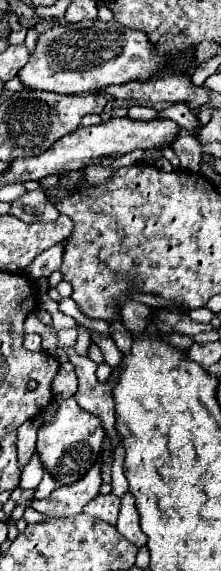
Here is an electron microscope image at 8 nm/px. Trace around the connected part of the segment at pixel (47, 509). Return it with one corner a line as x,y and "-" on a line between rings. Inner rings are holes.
95,464
73,486
55,488
47,498
35,500
31,506
49,518
71,518
79,514
85,508
85,504
97,496
99,486
101,486
101,474
99,464

